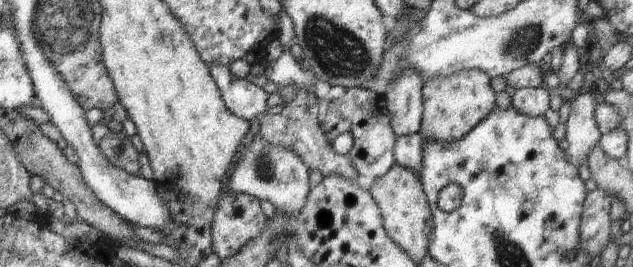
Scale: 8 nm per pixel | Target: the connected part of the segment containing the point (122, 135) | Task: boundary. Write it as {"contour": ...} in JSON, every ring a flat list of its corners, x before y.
{"contour":[[124,131,117,134,109,133,101,142,100,151,112,165,126,170,130,175,142,176,138,162,139,153,132,146,131,138]]}

